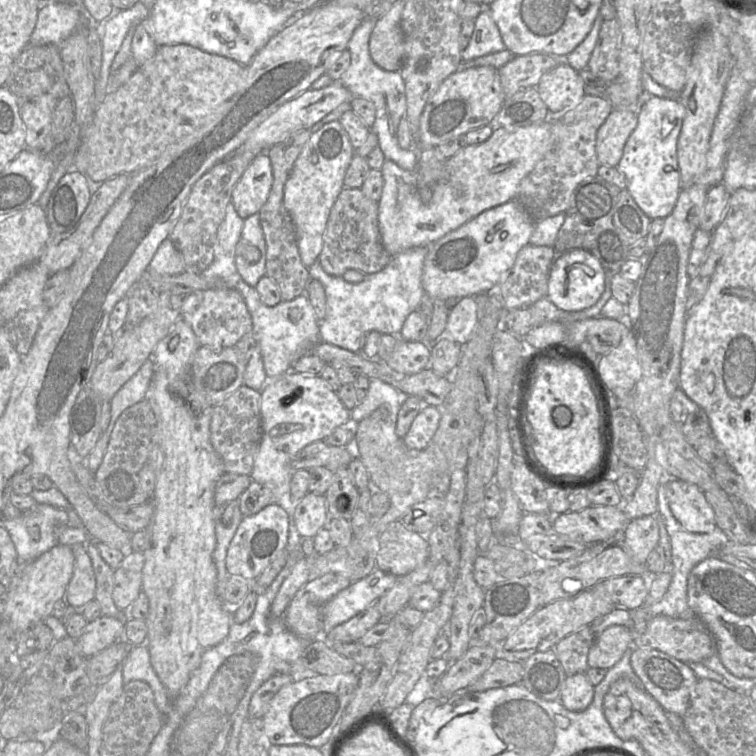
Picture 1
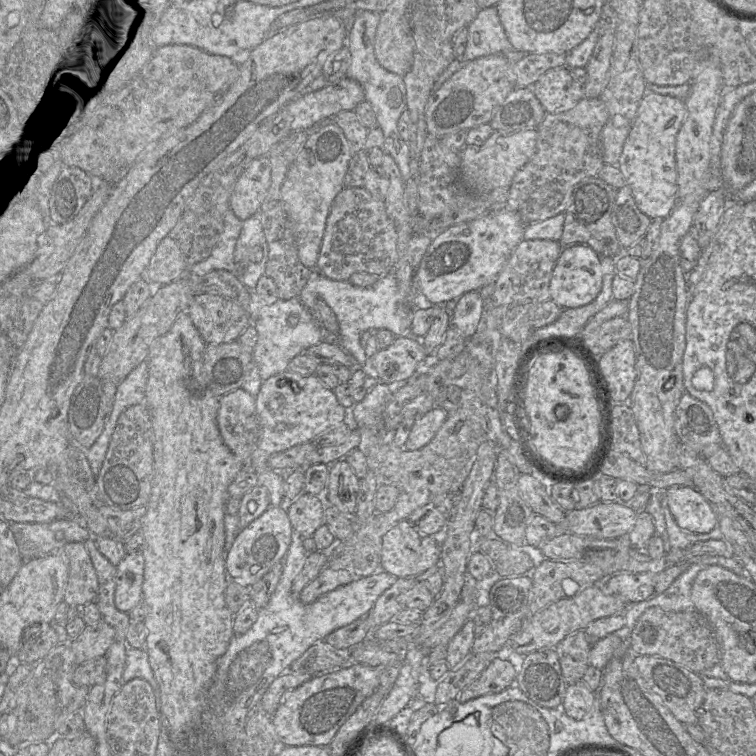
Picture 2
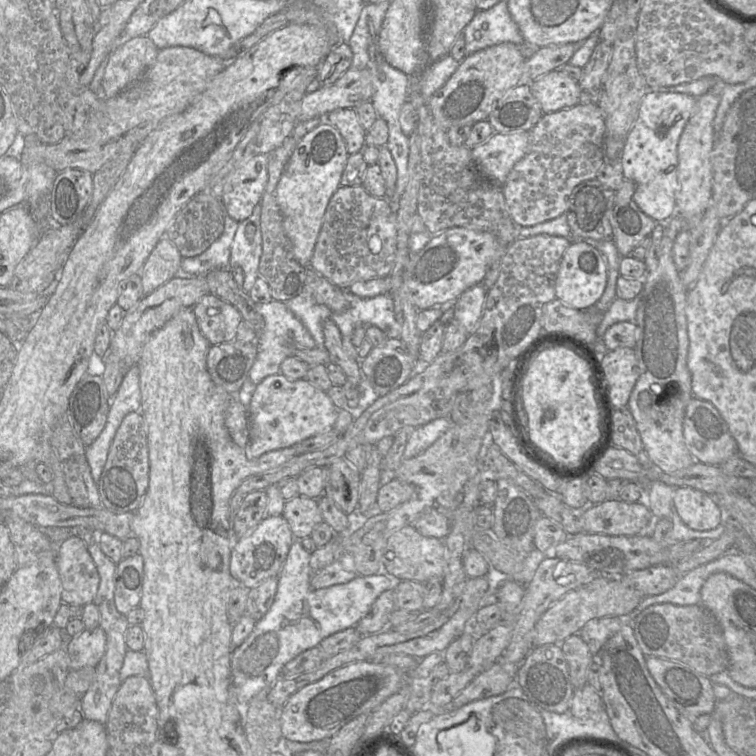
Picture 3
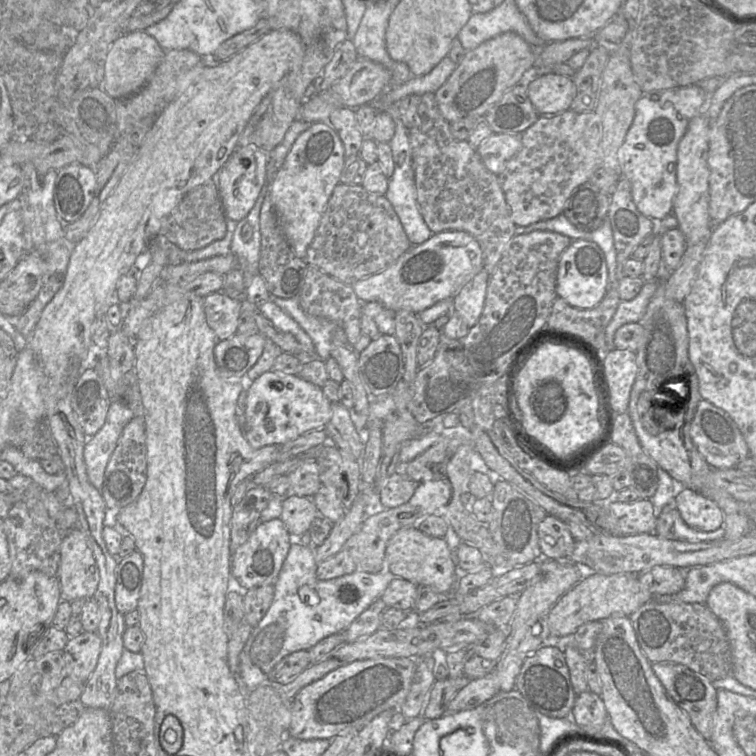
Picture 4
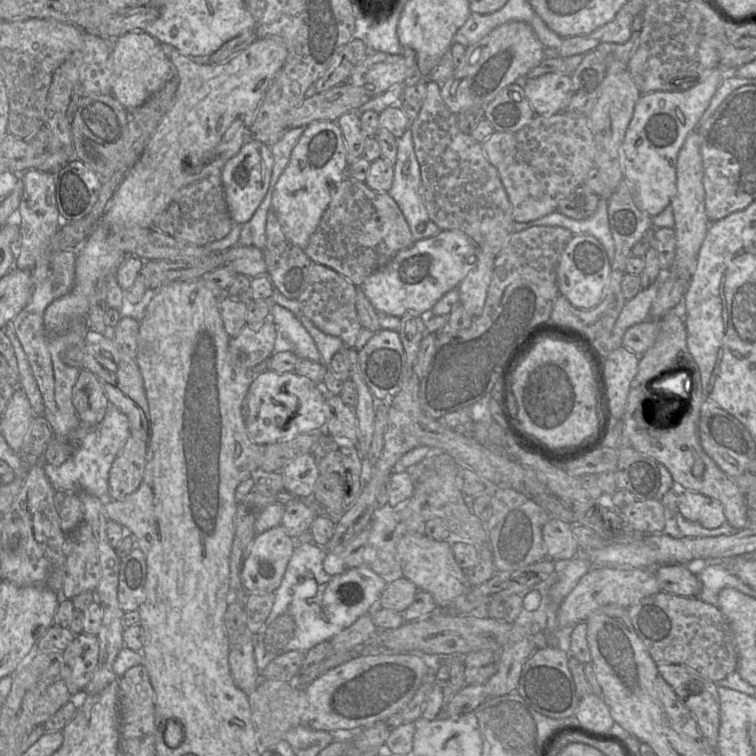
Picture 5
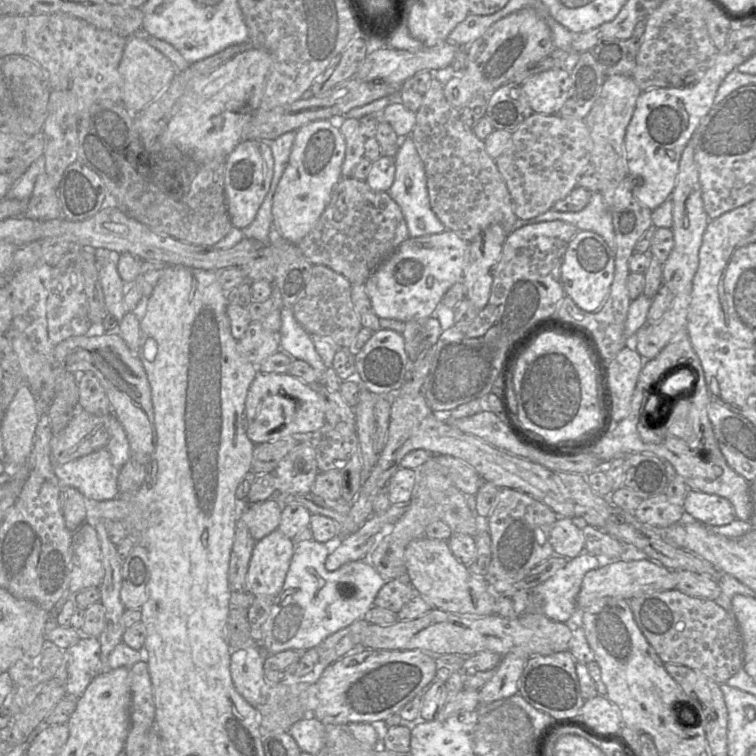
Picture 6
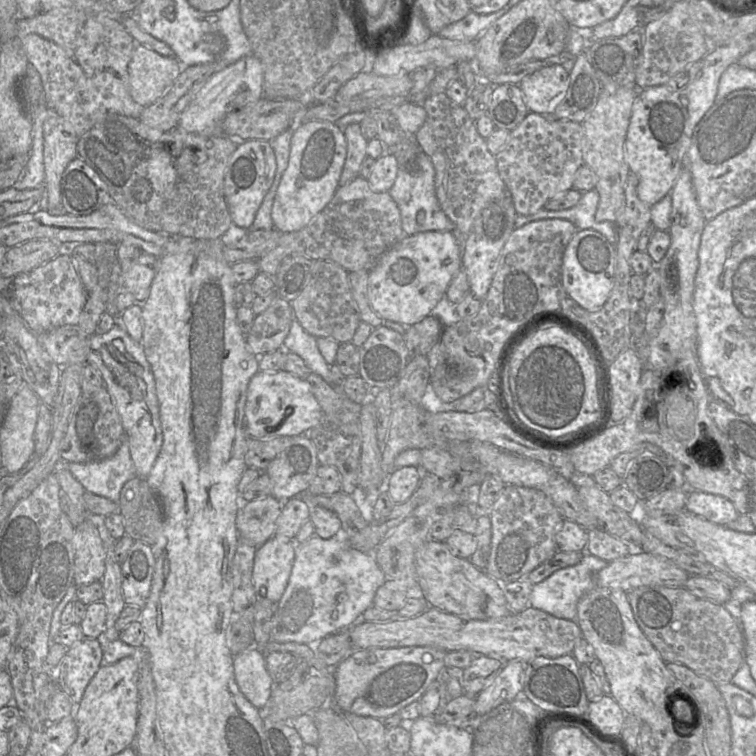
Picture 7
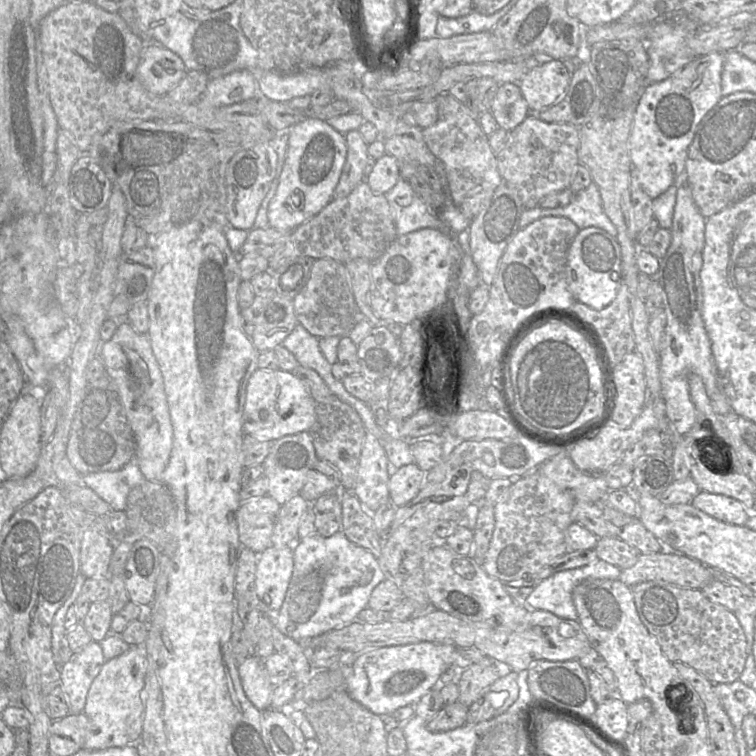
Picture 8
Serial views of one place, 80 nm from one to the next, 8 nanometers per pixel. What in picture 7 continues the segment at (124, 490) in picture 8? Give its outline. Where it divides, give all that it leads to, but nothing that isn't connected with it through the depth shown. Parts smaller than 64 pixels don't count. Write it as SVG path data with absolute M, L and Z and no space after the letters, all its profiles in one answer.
M127 440L123 441L116 453L109 458L86 463L61 462L60 467L68 469L82 484L85 491L108 498L115 503L118 503L119 501L120 492L124 484L138 476L131 459Z

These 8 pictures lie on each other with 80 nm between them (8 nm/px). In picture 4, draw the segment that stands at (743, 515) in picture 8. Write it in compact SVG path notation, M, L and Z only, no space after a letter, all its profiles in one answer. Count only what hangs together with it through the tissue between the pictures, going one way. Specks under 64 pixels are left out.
M688 487L678 489L674 506L691 528L710 532L724 524L724 512L717 503Z

